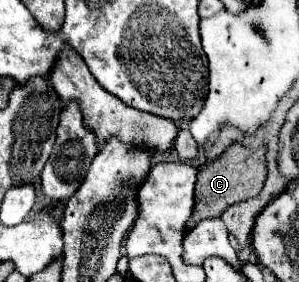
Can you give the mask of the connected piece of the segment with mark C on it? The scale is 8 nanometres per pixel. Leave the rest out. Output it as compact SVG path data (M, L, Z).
M231 143L217 159L207 161L197 175L195 185L195 211L191 215L189 227L197 225L203 219L219 217L227 207L233 203L251 199L259 195L263 189L263 183L267 179L267 159L265 159L267 147L247 147L243 143Z

